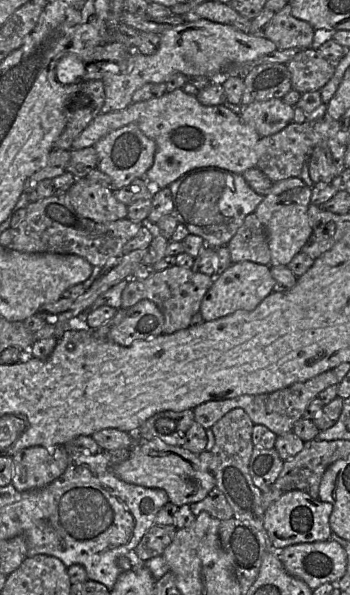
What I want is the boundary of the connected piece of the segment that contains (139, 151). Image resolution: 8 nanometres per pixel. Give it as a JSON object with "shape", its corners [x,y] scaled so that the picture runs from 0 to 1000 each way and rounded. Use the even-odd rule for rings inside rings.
{"shape":[[[383,207],[314,222],[269,247],[280,261],[277,284],[320,301],[320,321],[366,313],[386,301],[417,296],[420,287],[437,277],[446,255],[446,240]]]}

